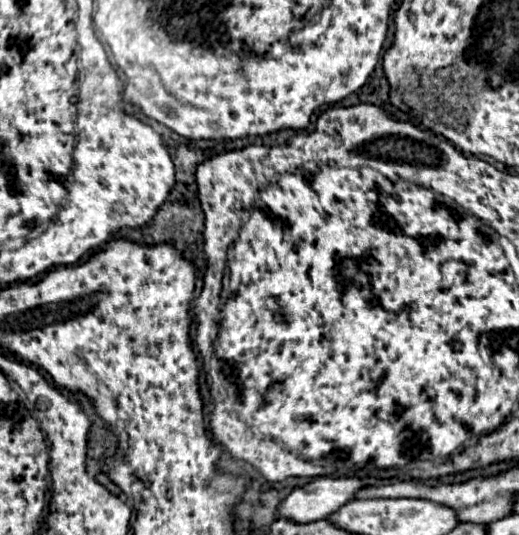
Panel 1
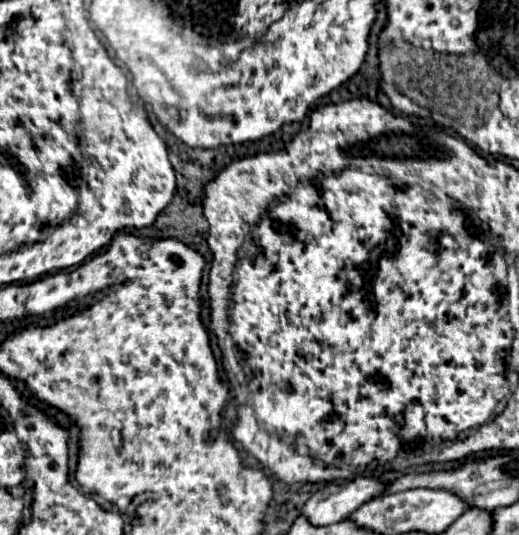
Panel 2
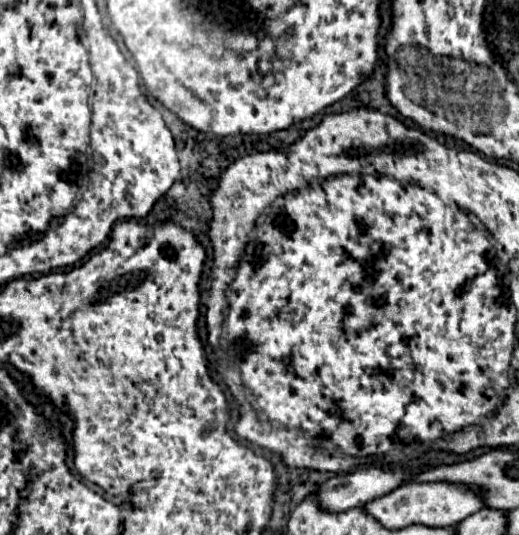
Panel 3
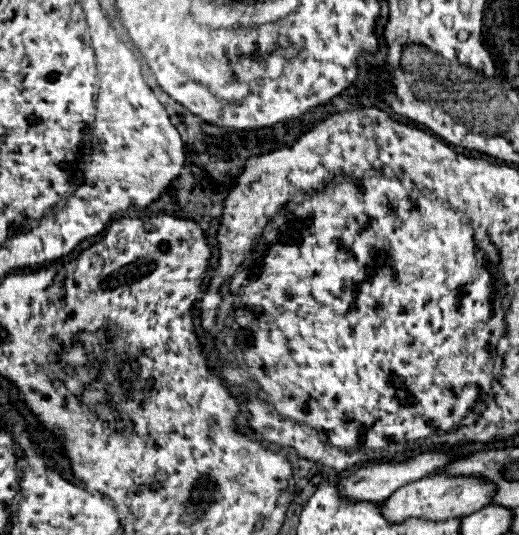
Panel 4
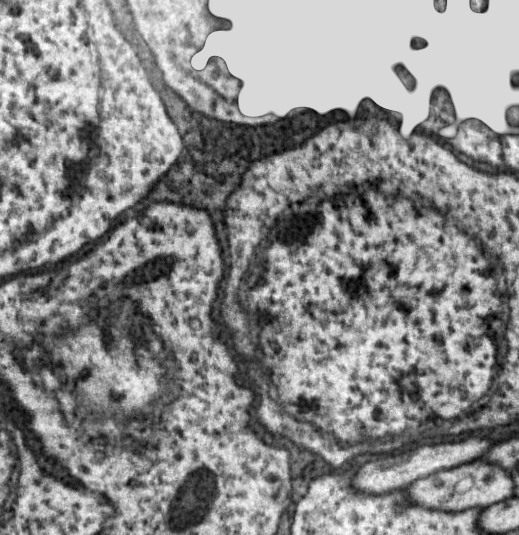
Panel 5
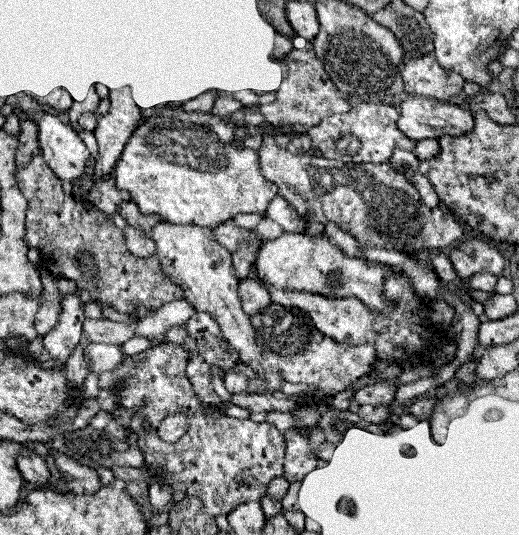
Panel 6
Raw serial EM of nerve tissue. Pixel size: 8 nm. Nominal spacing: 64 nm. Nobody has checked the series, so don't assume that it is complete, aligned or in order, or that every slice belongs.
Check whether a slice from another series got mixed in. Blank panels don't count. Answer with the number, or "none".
6

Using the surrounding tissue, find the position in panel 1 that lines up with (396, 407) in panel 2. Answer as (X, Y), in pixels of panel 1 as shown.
(403, 400)

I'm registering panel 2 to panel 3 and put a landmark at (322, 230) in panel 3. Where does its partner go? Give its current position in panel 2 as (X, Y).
(324, 235)

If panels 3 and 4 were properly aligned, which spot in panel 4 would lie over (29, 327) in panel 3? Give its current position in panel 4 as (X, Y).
(29, 333)

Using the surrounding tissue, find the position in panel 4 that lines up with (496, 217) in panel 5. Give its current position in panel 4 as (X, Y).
(497, 214)

